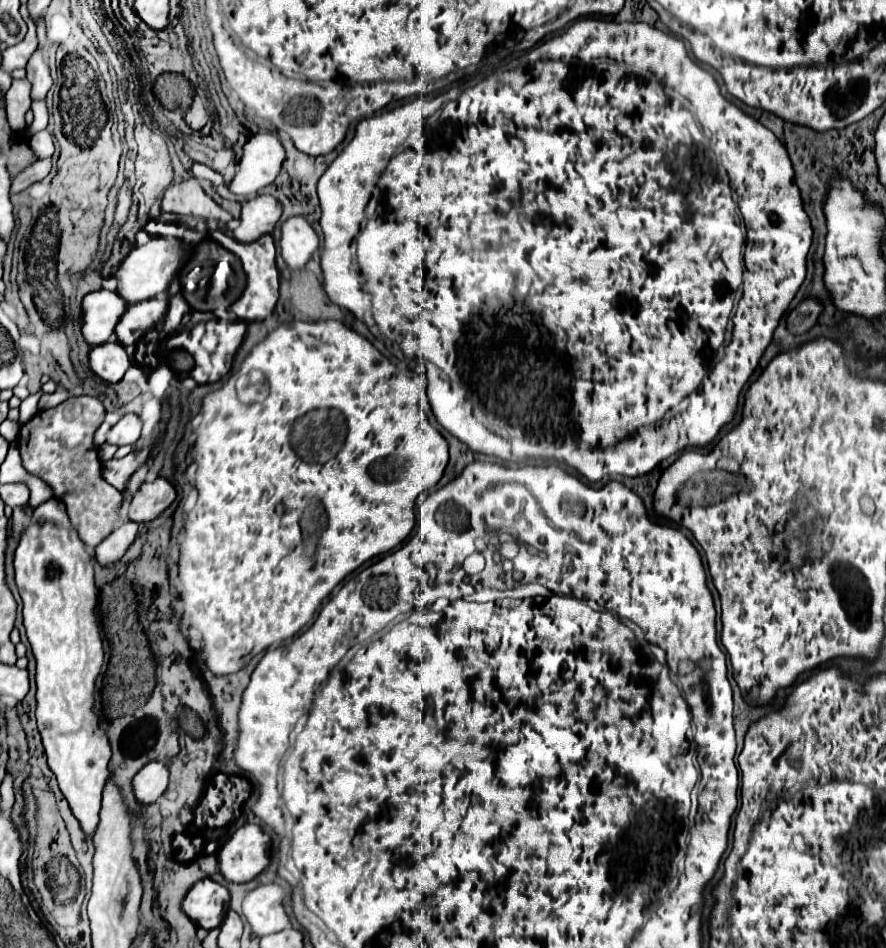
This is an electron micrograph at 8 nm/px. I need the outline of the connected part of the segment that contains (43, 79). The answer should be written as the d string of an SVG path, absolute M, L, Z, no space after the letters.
M37 47L37 51L31 55L27 63L27 79L33 85L33 91L31 91L33 99L43 99L53 85L51 69L47 63L47 53L41 47Z

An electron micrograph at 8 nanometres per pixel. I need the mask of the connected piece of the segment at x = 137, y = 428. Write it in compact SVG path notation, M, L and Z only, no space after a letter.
M127 413L115 427L111 427L111 431L107 433L107 443L113 443L117 447L135 445L141 435L141 427L143 427L143 421L139 419L139 415Z

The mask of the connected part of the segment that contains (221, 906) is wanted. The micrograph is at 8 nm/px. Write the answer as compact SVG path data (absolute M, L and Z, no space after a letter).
M201 879L187 893L183 901L183 911L195 925L215 929L223 923L229 905L231 905L231 893L227 887L215 883L213 879Z

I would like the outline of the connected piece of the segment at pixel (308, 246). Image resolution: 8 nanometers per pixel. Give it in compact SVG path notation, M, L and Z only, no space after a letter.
M291 217L281 227L281 257L293 271L301 271L313 257L313 253L319 251L319 237L313 231L313 227L303 217Z

